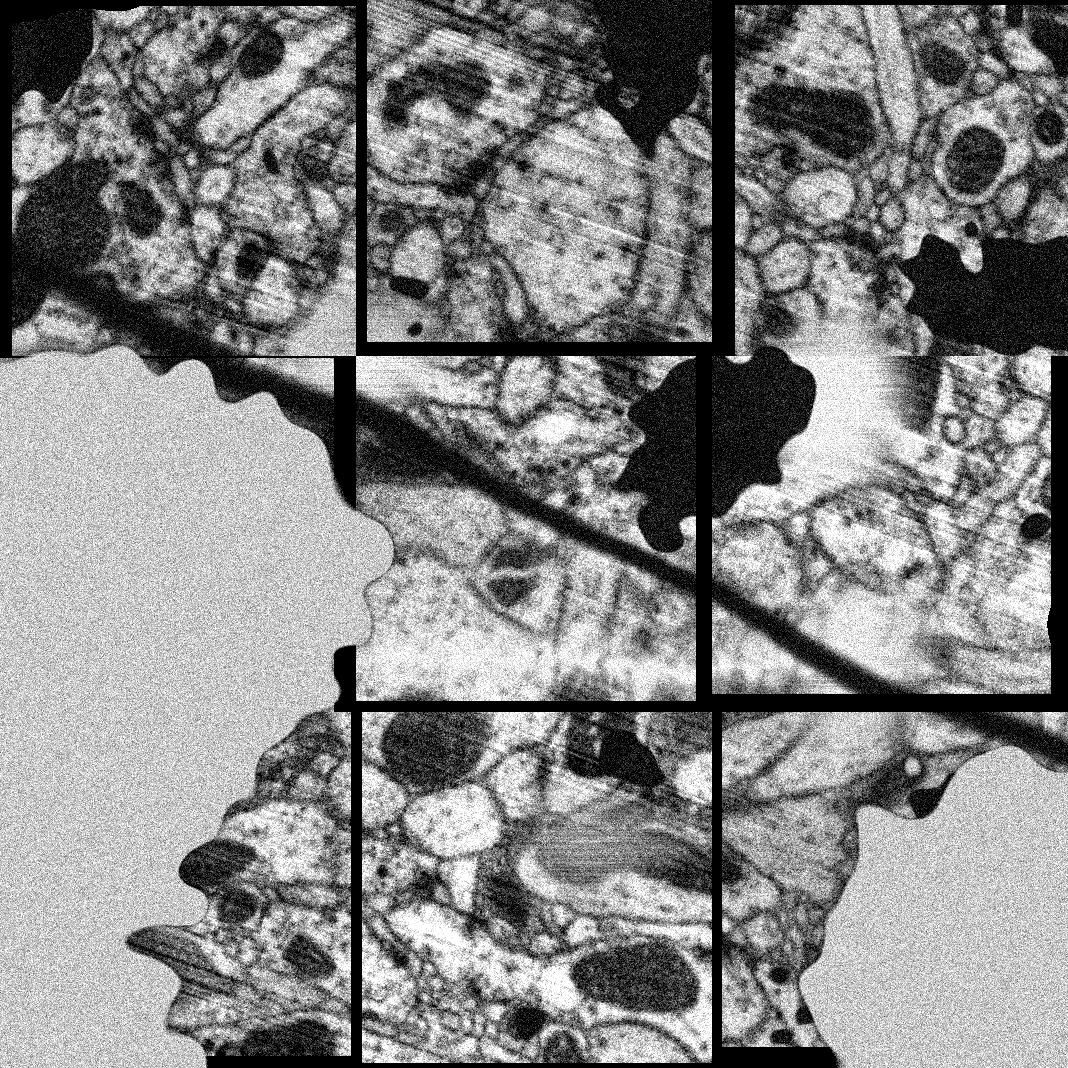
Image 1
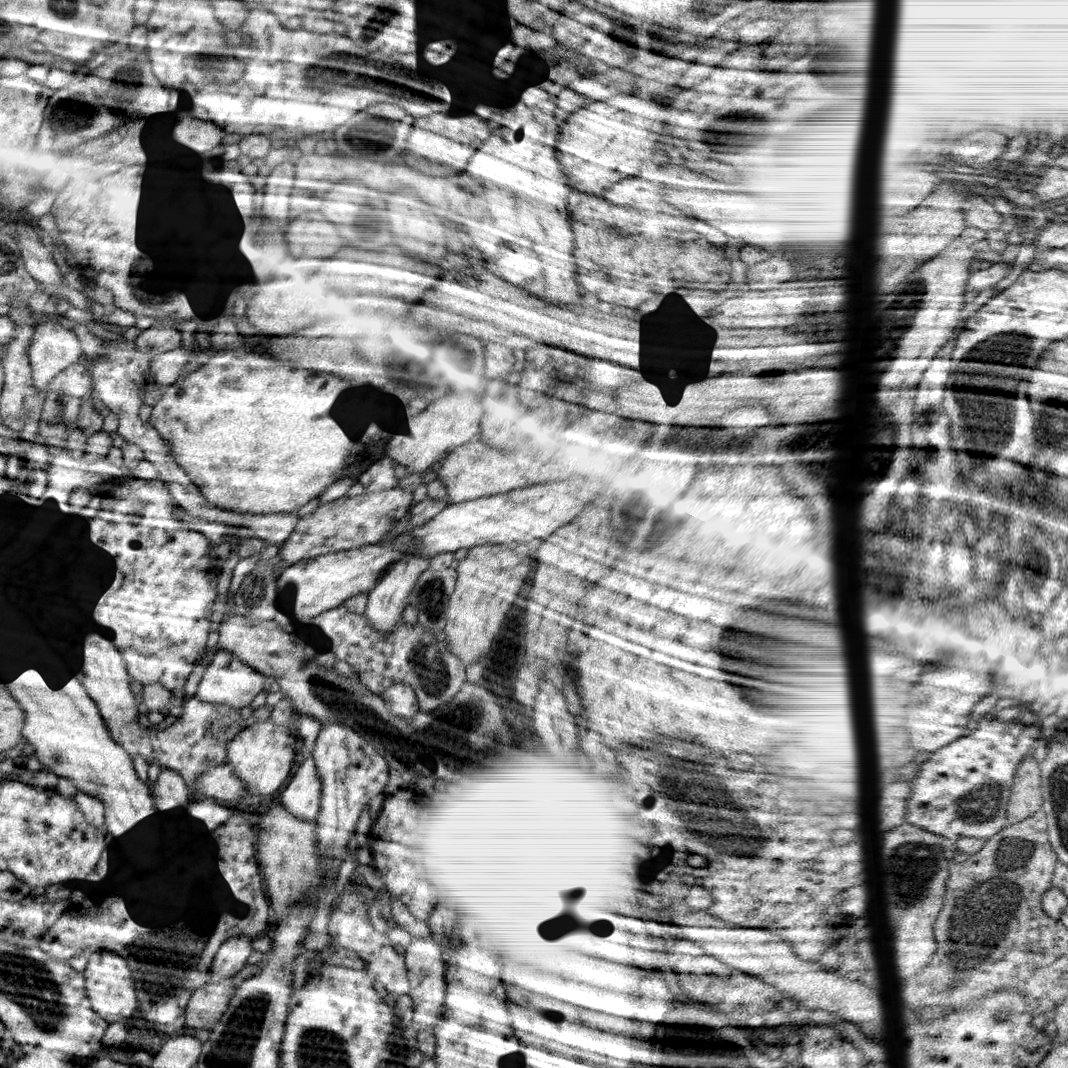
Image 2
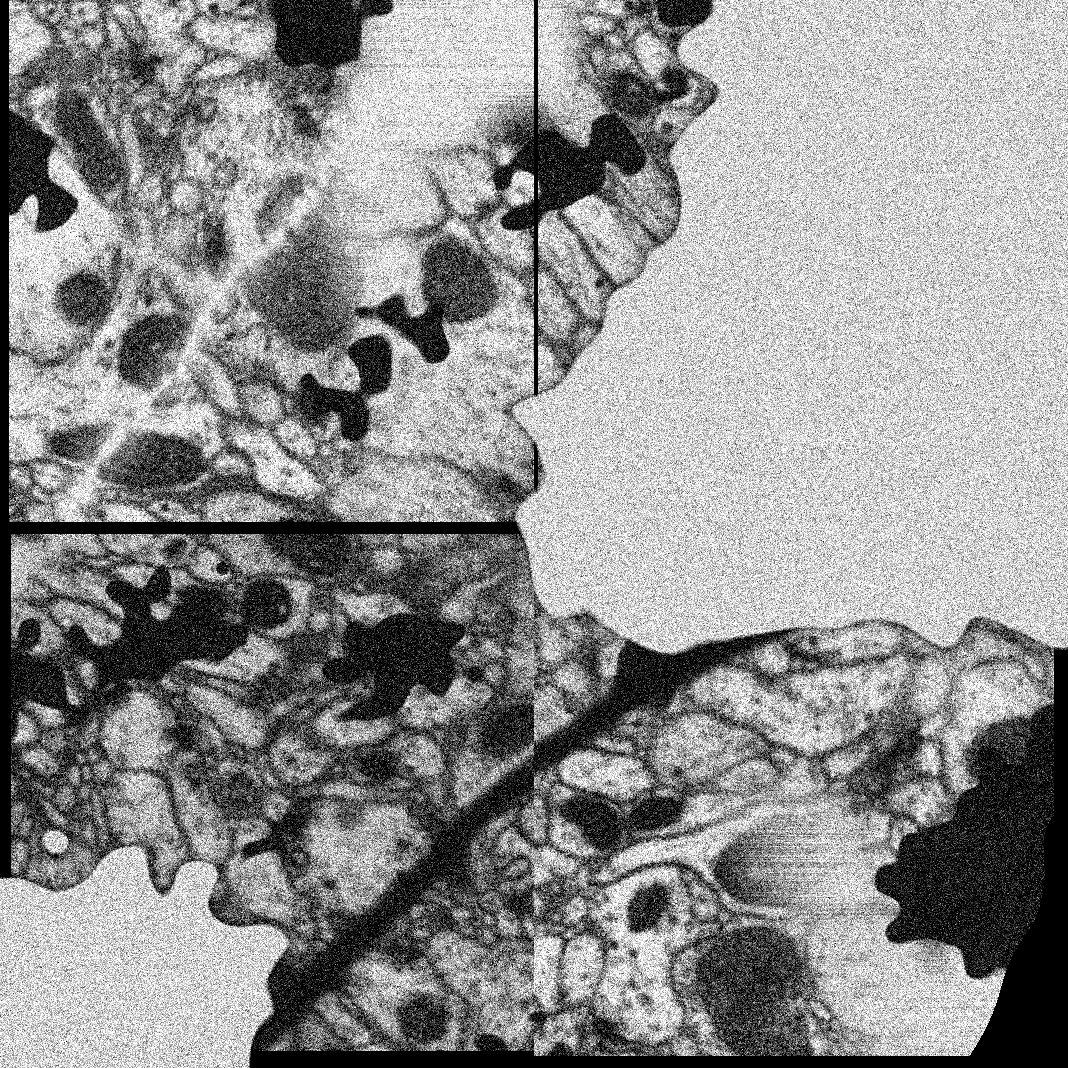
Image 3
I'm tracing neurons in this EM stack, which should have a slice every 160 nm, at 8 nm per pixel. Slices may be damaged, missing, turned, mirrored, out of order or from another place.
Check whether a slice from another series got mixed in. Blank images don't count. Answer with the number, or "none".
none

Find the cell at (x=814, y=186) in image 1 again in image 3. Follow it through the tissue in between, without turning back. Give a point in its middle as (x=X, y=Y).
(x=541, y=960)

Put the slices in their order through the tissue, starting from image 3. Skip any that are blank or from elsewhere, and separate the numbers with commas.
3, 2, 1

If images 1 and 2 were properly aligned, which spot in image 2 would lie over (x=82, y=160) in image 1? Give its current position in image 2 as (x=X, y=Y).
(x=128, y=948)

